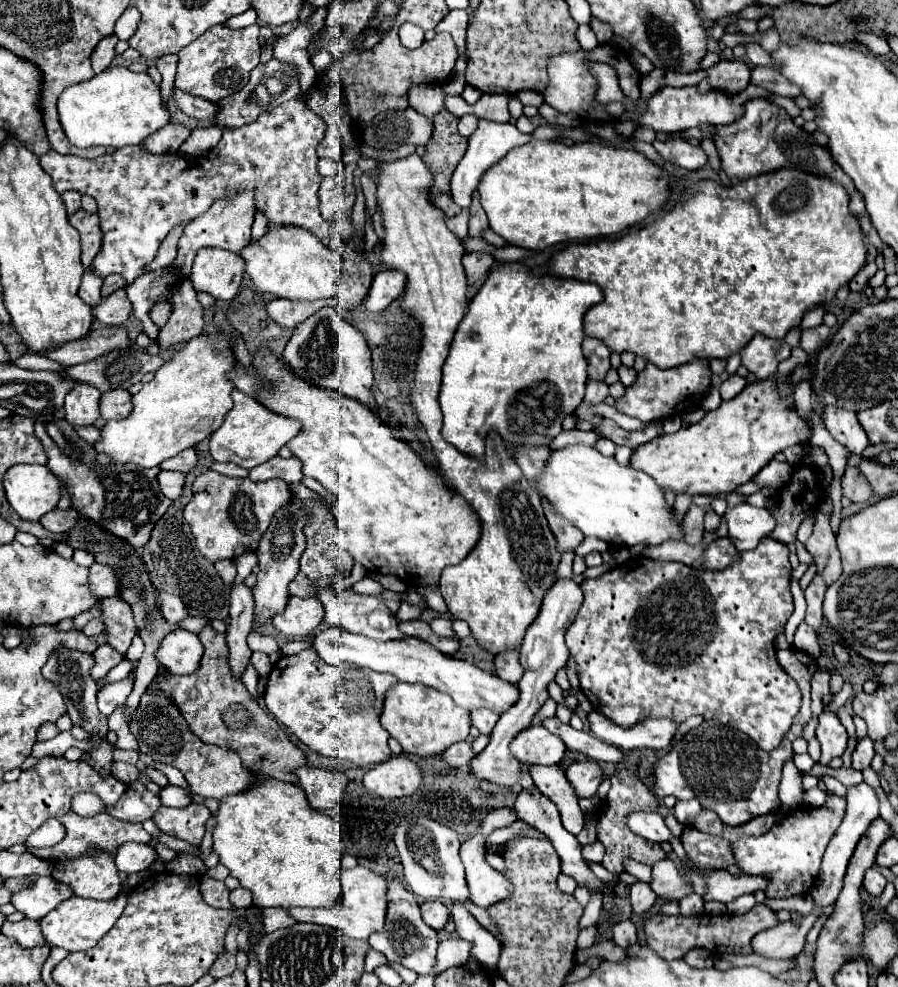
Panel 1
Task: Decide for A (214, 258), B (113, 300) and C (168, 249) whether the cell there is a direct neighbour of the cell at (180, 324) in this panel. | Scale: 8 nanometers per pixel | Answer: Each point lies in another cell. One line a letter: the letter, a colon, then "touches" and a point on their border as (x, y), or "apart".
A: touches (192, 285)
B: apart
C: apart

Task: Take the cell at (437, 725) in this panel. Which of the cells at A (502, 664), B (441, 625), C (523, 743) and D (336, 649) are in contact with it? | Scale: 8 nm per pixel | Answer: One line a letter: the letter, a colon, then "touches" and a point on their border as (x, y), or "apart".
A: apart
B: apart
C: apart
D: touches (437, 690)

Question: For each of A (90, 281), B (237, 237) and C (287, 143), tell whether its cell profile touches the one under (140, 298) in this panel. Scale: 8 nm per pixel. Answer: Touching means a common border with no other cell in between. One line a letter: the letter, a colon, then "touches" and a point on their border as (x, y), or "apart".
A: apart
B: touches (177, 271)
C: touches (136, 277)

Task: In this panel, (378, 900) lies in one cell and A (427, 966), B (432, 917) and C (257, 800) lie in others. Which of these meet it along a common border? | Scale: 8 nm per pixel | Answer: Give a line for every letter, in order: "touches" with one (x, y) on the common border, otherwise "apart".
A: touches (386, 909)
B: apart
C: touches (324, 907)

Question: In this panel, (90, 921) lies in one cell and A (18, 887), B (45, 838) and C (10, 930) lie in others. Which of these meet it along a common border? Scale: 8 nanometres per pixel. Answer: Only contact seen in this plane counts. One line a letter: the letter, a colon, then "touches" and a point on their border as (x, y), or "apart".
A: touches (56, 907)
B: apart
C: touches (42, 932)

